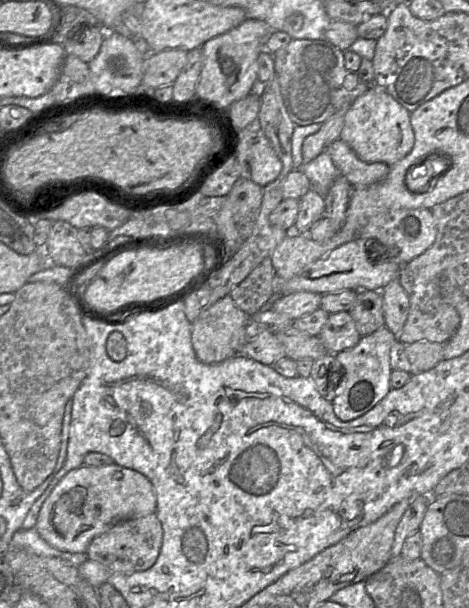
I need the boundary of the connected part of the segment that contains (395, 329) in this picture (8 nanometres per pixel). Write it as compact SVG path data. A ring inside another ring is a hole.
M395 279L388 283L381 291L383 300L383 313L385 319L385 326L396 336L399 340L399 336L402 333L402 329L408 317L409 312L409 299L401 286L398 279Z

